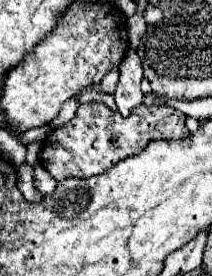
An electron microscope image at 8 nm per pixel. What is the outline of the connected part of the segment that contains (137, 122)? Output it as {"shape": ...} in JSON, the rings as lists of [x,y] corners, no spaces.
{"shape":[[[100,102],[80,104],[76,116],[68,124],[52,130],[52,134],[44,140],[40,162],[58,182],[66,178],[90,178],[106,172],[116,162],[142,152],[152,140],[186,138],[190,132],[186,130],[184,120],[186,116],[170,106],[138,106],[124,118]]]}

